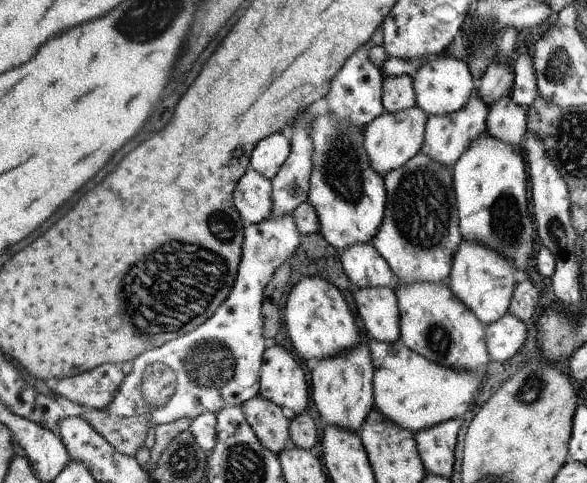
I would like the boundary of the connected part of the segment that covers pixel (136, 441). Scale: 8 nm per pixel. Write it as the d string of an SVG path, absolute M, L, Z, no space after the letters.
M106 408L91 412L85 411L81 414L81 419L85 419L117 451L129 457L134 457L144 446L150 426L145 416L123 417L107 411Z

